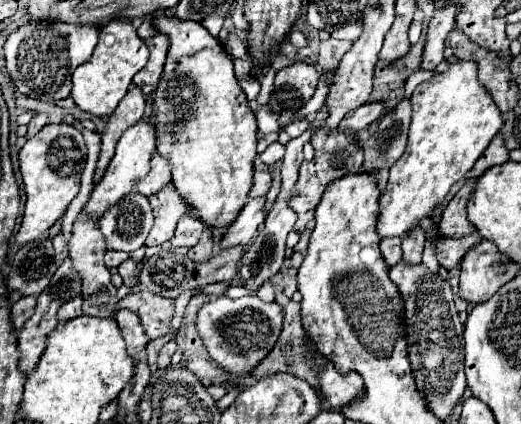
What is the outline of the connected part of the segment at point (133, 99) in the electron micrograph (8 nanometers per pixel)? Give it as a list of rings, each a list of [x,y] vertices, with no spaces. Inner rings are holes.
[[[131,85],[131,89],[121,99],[115,113],[107,119],[107,125],[103,129],[103,135],[101,135],[103,145],[101,145],[101,155],[99,155],[99,163],[97,163],[97,171],[95,171],[95,181],[101,177],[107,163],[115,155],[115,145],[117,145],[119,137],[129,127],[133,127],[137,121],[141,121],[143,111],[145,111],[145,95],[137,85]]]

